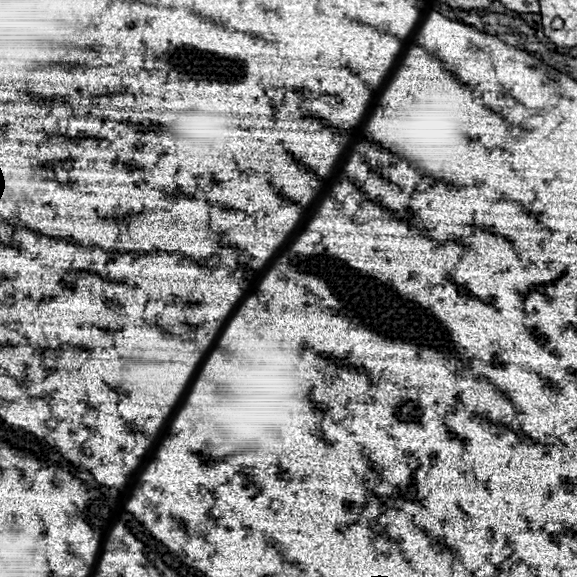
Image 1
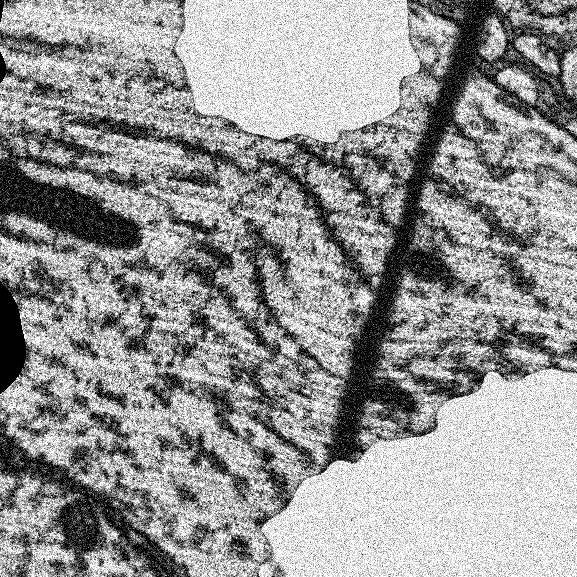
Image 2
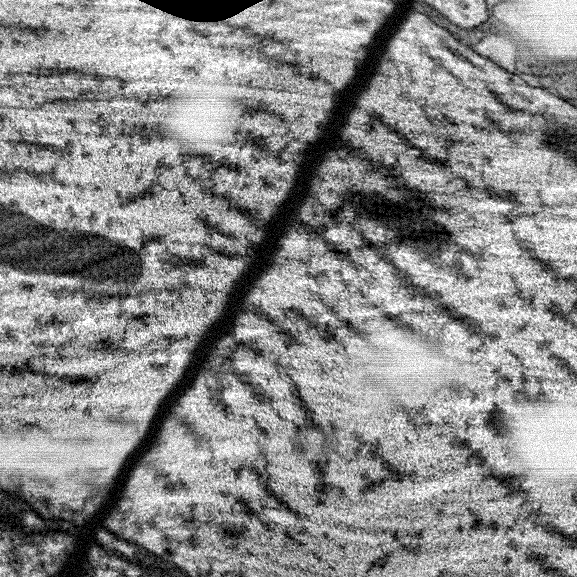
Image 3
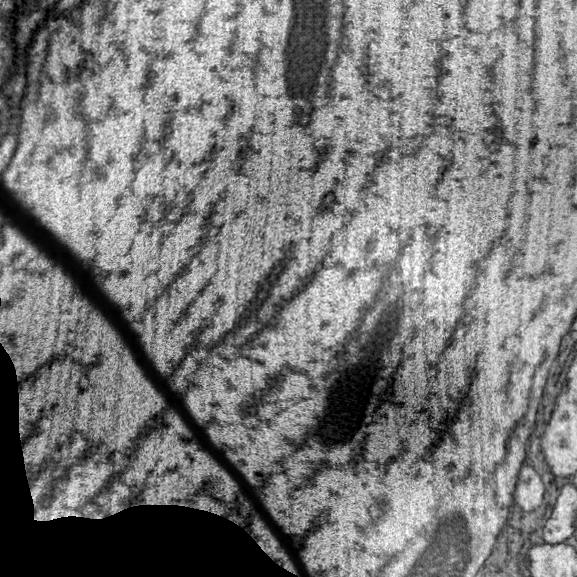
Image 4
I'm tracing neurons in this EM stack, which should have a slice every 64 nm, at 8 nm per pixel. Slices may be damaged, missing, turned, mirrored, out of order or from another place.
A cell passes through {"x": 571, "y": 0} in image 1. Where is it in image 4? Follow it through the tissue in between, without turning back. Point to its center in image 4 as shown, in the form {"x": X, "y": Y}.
{"x": 555, "y": 566}

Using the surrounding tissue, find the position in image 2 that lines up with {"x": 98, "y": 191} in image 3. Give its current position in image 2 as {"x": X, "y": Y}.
{"x": 101, "y": 160}

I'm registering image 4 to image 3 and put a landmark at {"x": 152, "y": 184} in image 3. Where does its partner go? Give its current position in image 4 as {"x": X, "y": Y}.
{"x": 381, "y": 110}

